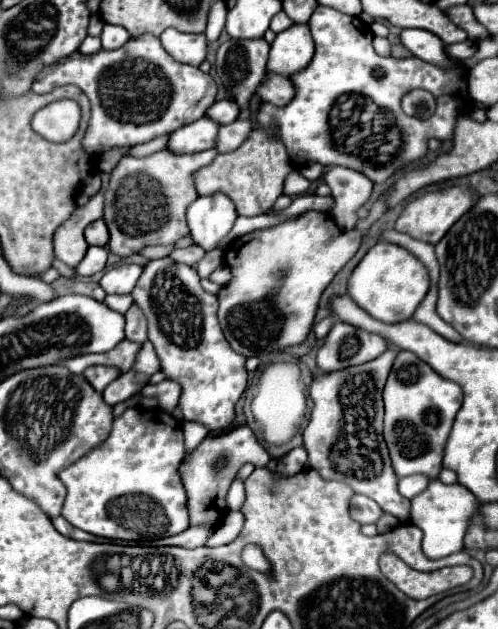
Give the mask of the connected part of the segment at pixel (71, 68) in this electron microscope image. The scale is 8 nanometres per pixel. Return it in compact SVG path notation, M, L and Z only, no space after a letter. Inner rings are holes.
M155 35L131 37L129 43L117 51L97 51L93 55L81 55L75 51L59 63L43 69L33 81L33 91L45 95L55 87L69 83L81 87L91 101L91 119L81 143L89 155L101 155L113 147L147 143L189 125L203 117L205 109L217 95L217 83L209 73L173 61Z

